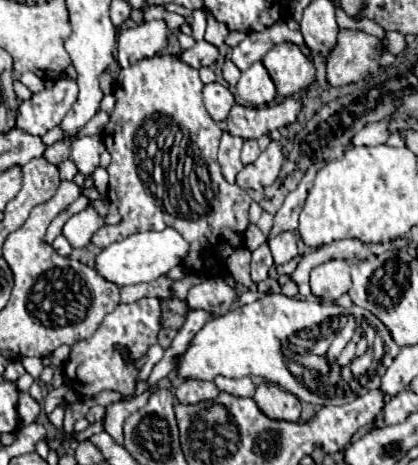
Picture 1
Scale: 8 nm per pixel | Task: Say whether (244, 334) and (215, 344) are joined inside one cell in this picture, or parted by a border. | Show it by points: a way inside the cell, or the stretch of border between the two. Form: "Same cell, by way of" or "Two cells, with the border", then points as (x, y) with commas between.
Same cell, by way of (229, 342)

